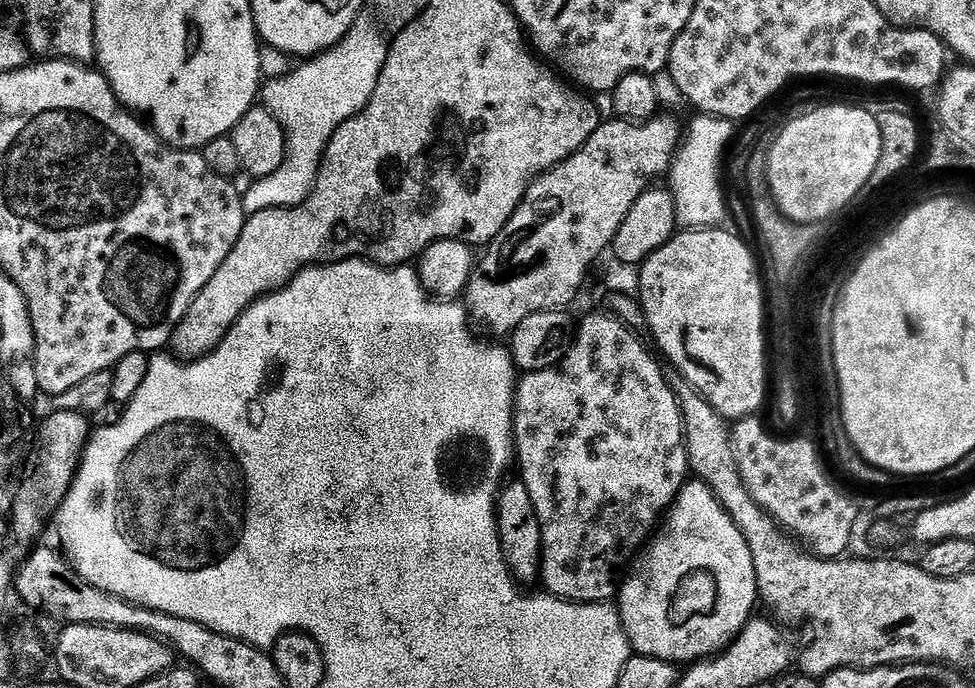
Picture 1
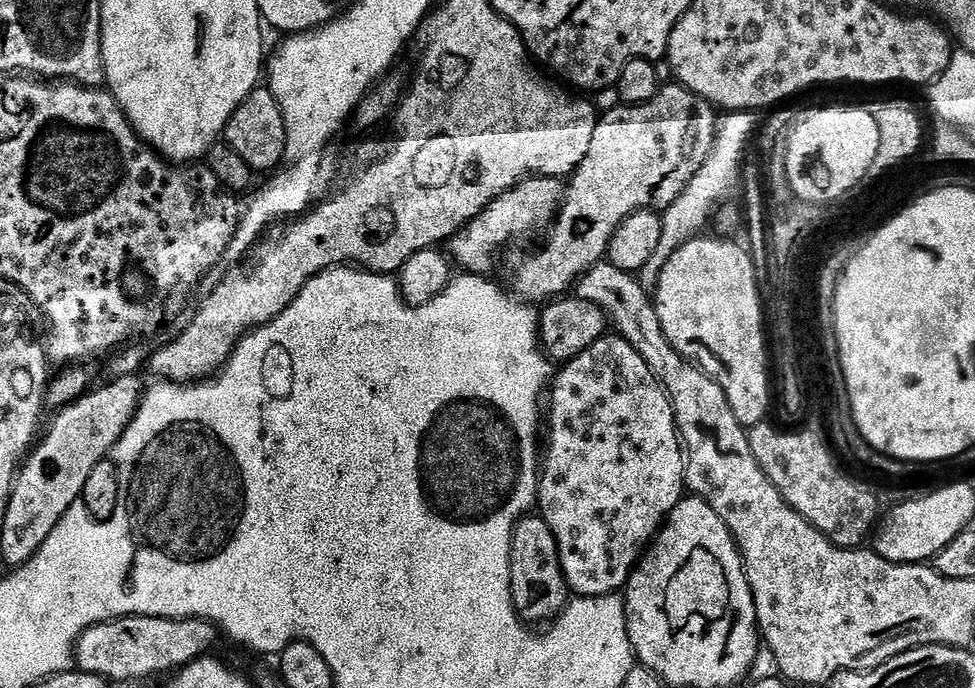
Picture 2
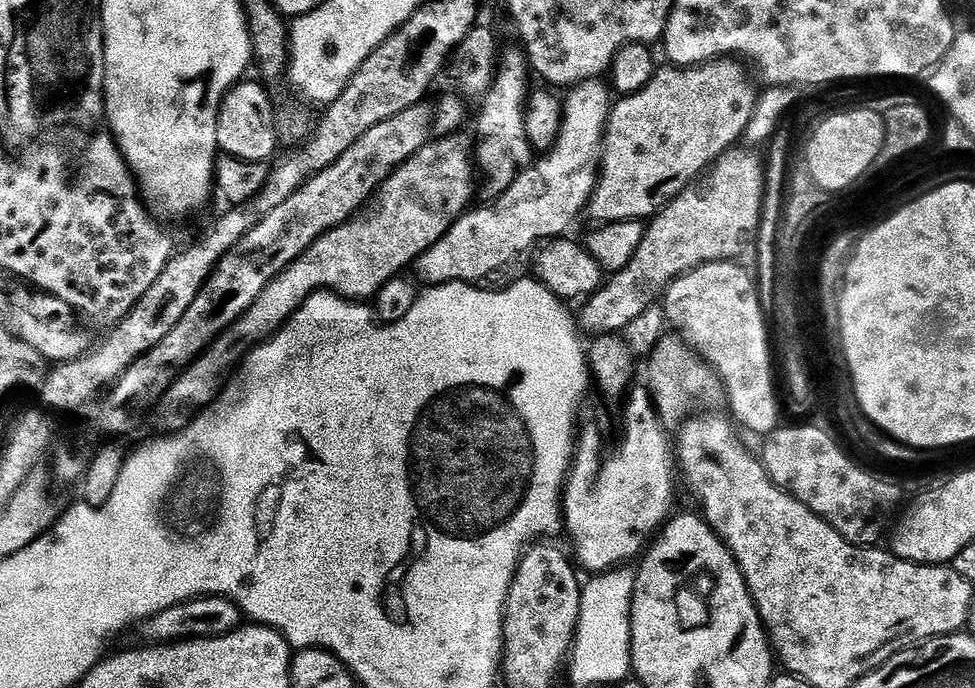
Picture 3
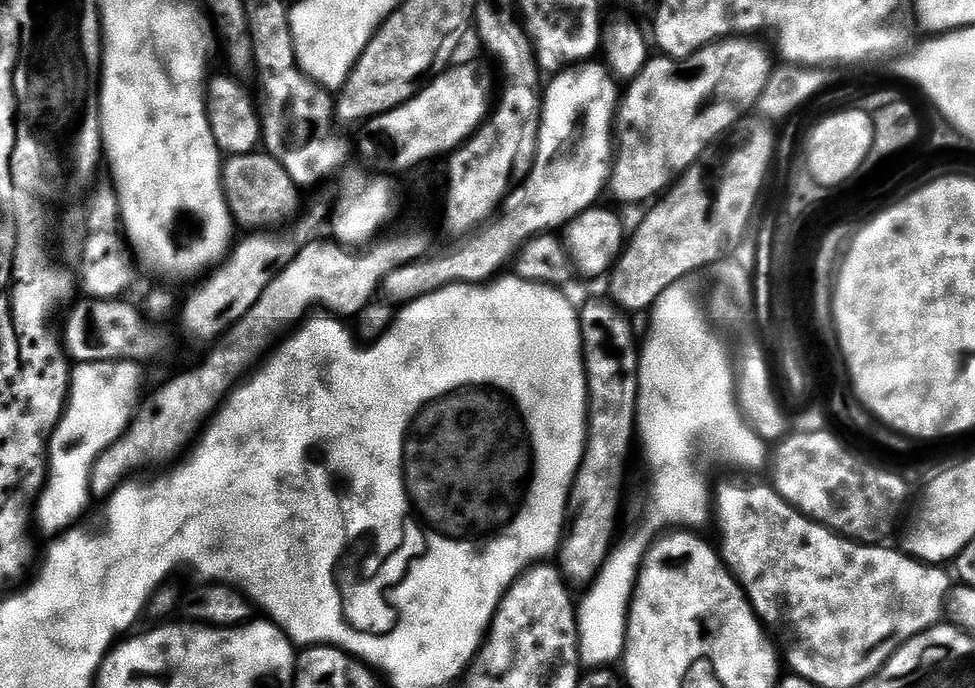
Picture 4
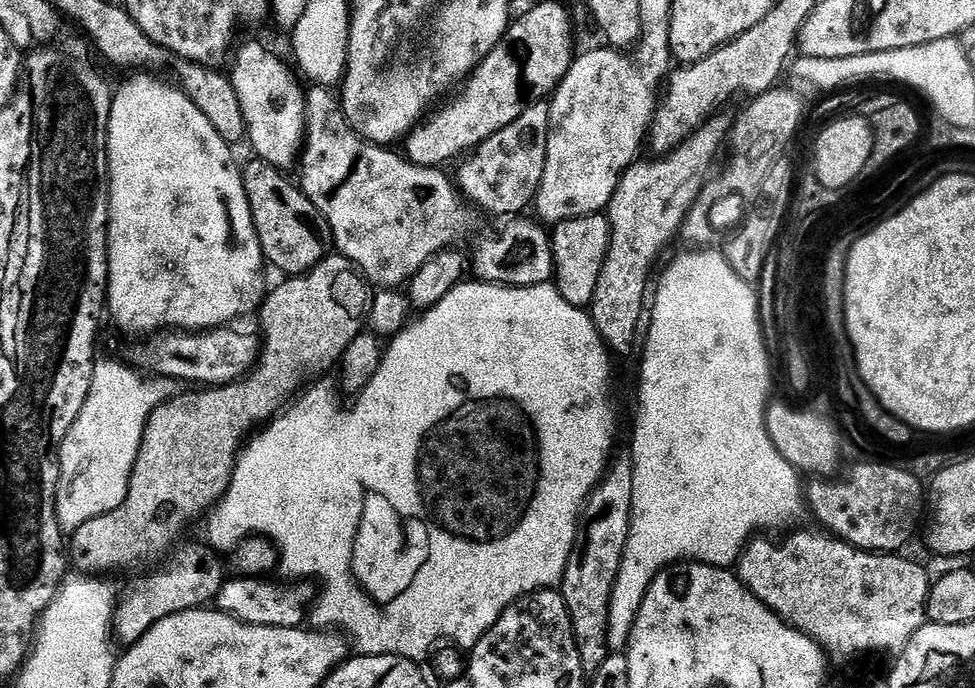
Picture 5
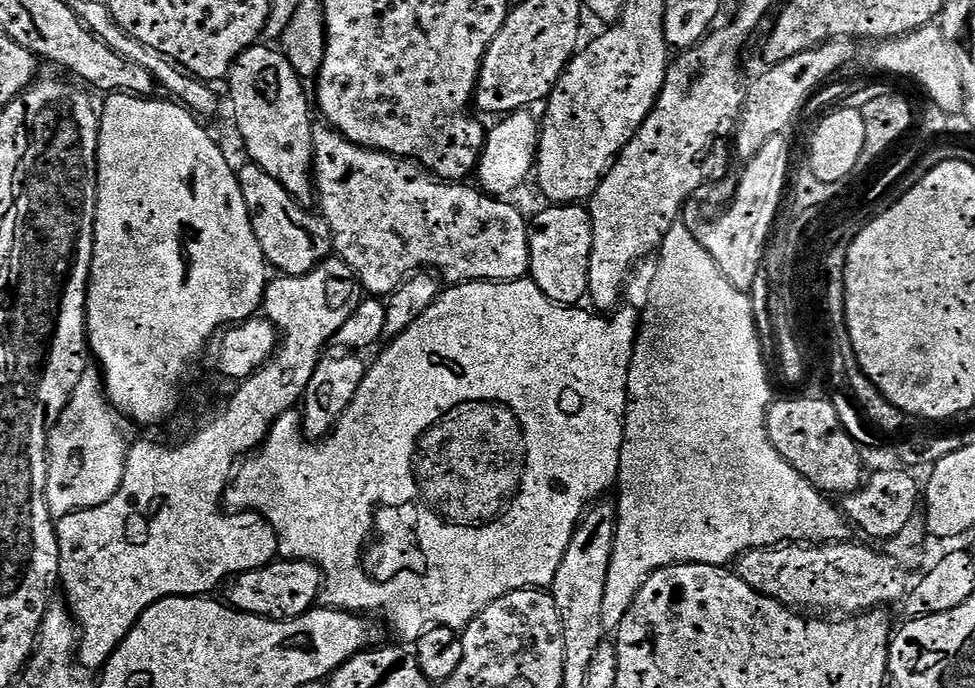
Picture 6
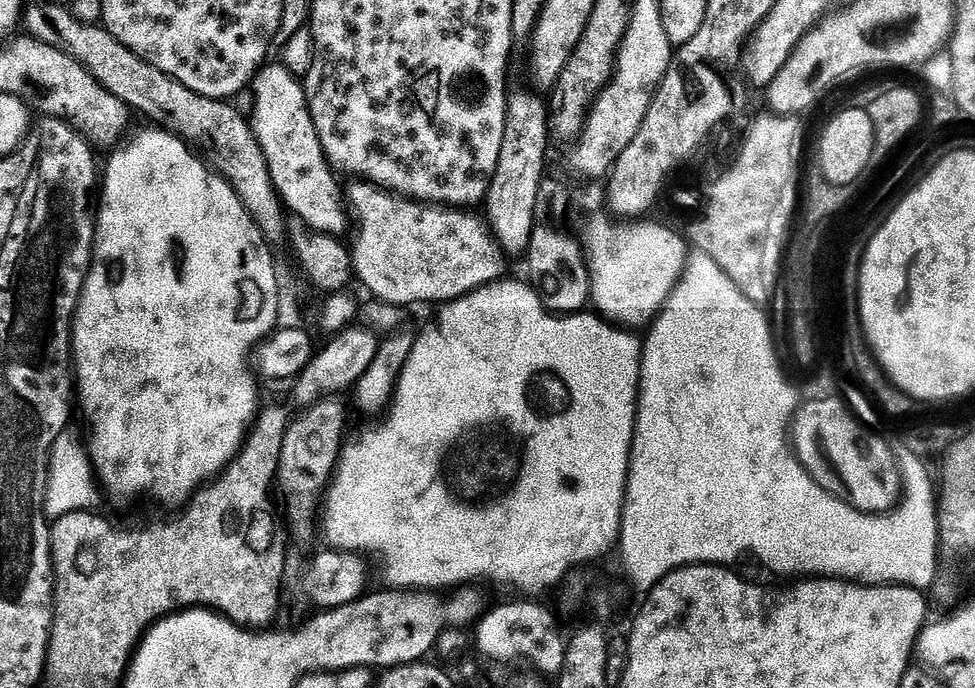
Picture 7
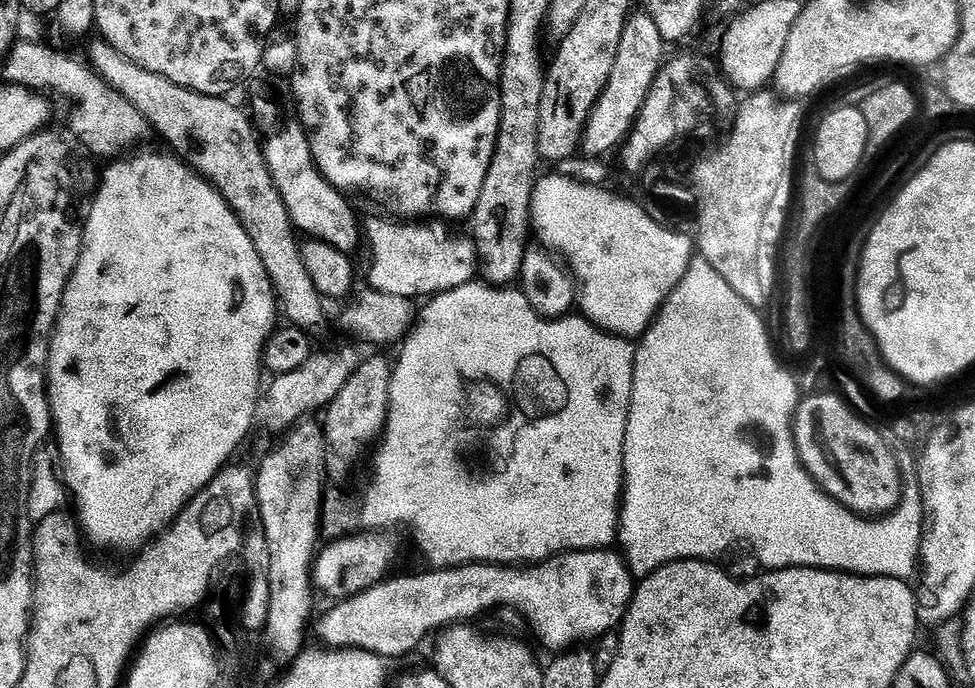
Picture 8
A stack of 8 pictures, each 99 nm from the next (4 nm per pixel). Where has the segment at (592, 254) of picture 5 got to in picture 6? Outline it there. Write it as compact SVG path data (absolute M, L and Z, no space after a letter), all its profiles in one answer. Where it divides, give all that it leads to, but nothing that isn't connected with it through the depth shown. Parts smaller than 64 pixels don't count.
M579 203L557 204L555 206L544 206L536 217L531 217L528 230L528 241L530 242L530 266L528 271L530 278L556 304L565 306L576 306L587 297L588 279L590 278L590 254L592 253L592 216L587 207Z

